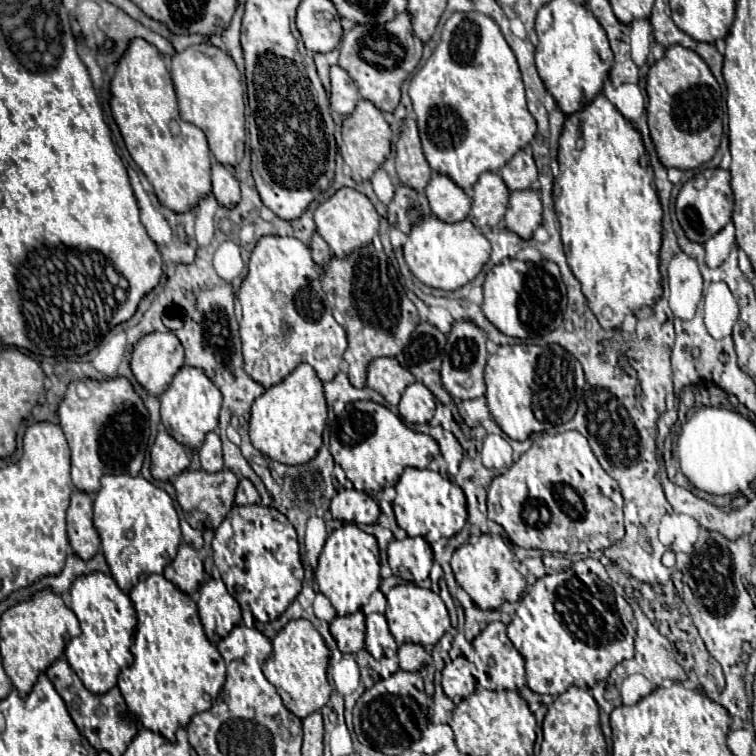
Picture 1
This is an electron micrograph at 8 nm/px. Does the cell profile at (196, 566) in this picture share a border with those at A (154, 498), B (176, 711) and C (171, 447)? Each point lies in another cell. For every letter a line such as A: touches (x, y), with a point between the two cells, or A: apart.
A: touches (172, 558)
B: touches (176, 585)
C: apart

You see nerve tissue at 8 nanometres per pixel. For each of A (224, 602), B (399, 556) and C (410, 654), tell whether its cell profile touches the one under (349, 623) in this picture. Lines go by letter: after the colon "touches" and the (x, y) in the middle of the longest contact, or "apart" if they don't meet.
A: apart
B: apart
C: apart

